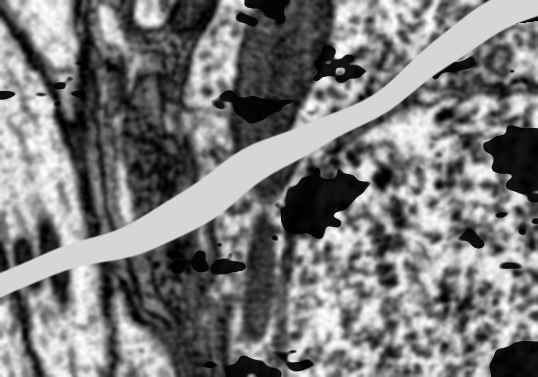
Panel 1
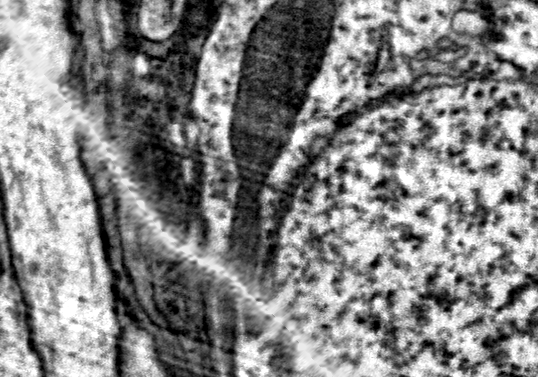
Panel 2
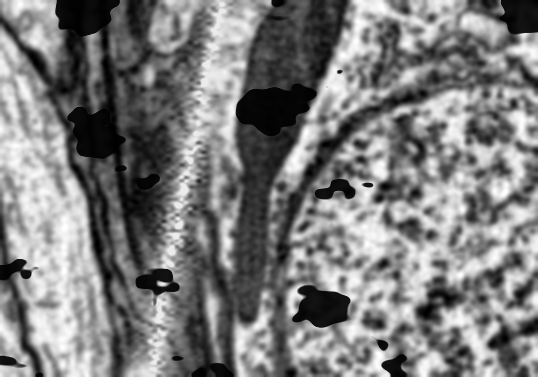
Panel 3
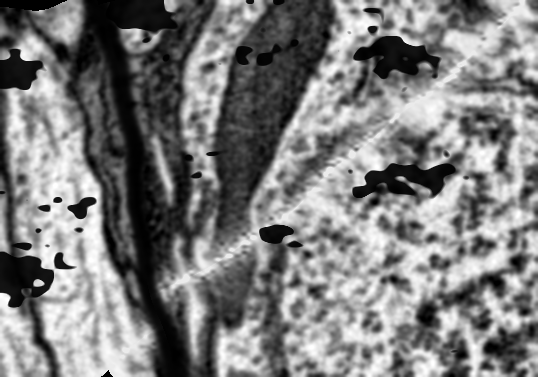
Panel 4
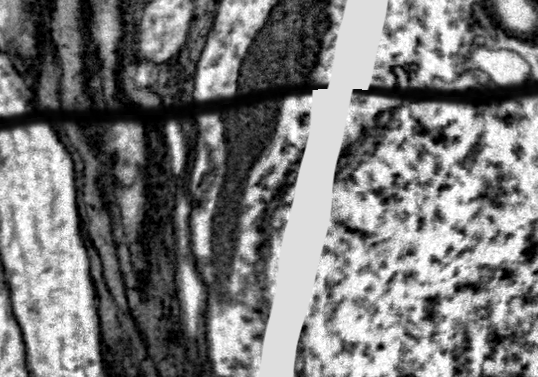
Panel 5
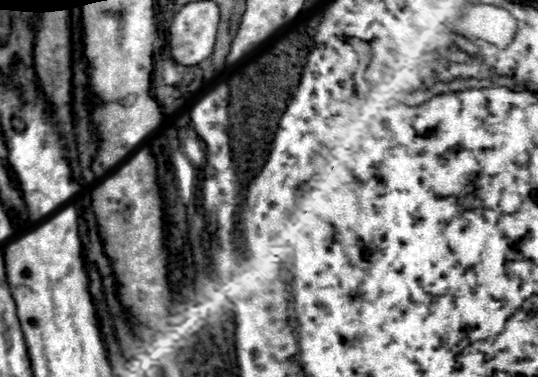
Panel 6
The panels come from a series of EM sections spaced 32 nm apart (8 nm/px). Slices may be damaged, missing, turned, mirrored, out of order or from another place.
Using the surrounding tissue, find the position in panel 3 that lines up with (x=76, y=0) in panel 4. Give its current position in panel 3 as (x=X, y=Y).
(x=50, y=7)

